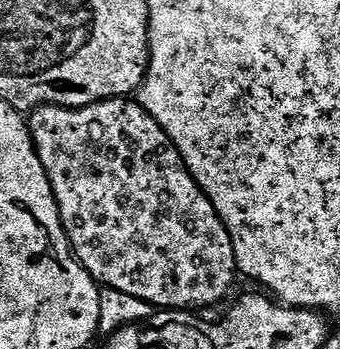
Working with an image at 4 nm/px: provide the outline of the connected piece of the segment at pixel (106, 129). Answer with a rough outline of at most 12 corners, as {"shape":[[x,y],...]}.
{"shape":[[127,98],[36,108],[76,259],[153,309],[211,308],[226,232]]}

